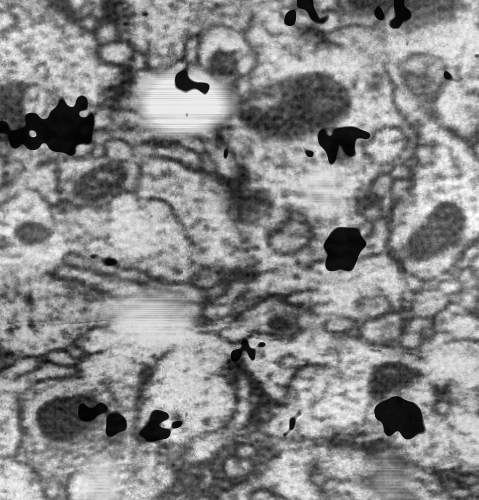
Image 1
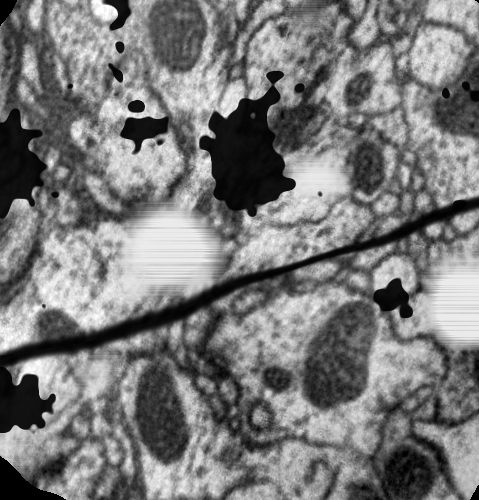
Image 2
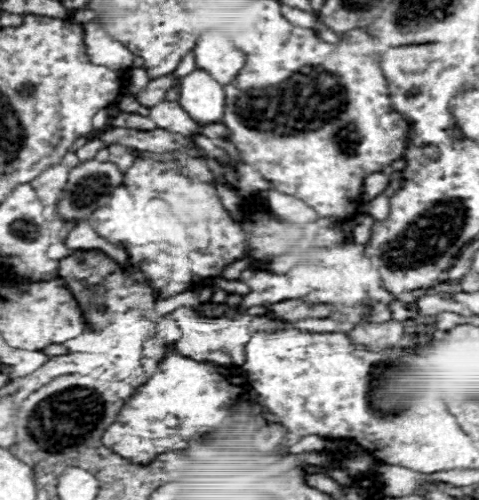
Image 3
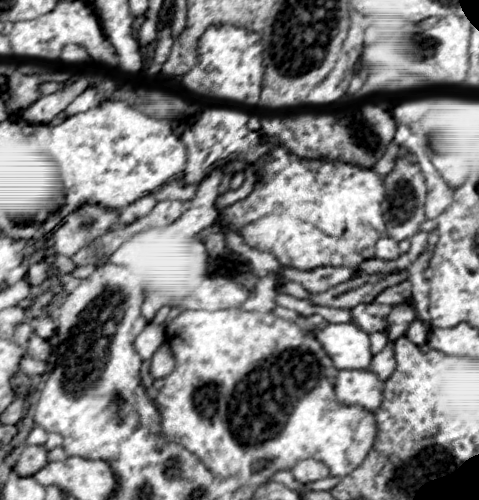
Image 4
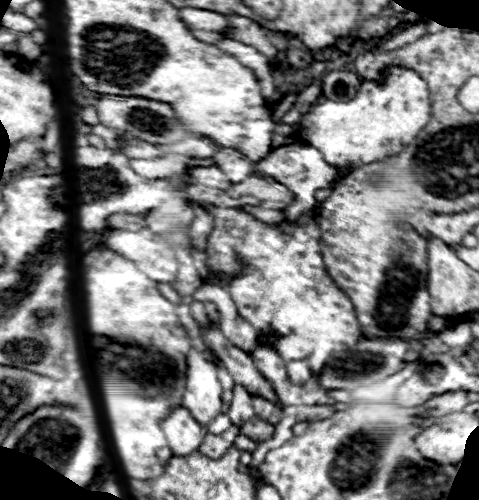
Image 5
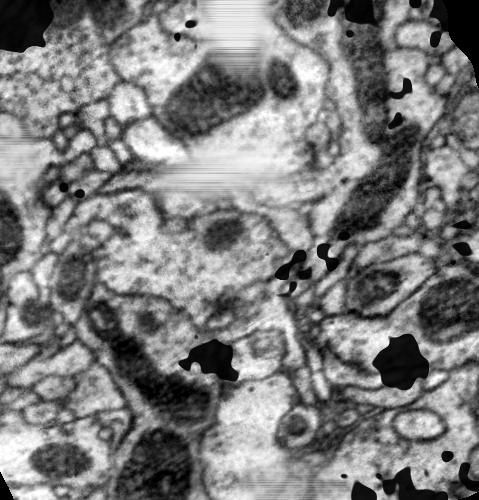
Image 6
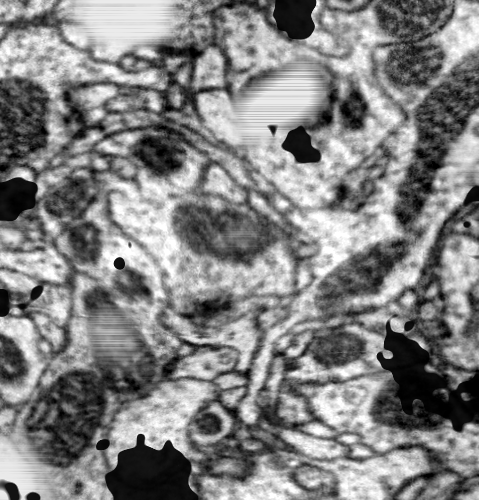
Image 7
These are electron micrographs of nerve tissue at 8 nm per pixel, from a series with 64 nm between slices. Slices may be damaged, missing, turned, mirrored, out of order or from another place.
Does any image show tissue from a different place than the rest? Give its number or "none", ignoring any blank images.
none

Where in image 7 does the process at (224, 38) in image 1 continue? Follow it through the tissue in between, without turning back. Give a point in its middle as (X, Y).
(210, 71)

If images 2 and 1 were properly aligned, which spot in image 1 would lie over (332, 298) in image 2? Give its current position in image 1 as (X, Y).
(244, 141)

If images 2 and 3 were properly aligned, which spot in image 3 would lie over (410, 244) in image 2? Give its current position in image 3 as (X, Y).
(165, 92)

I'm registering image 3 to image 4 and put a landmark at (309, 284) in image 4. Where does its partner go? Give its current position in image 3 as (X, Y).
(206, 173)

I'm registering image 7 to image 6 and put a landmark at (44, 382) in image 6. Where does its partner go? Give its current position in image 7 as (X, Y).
(5, 270)

